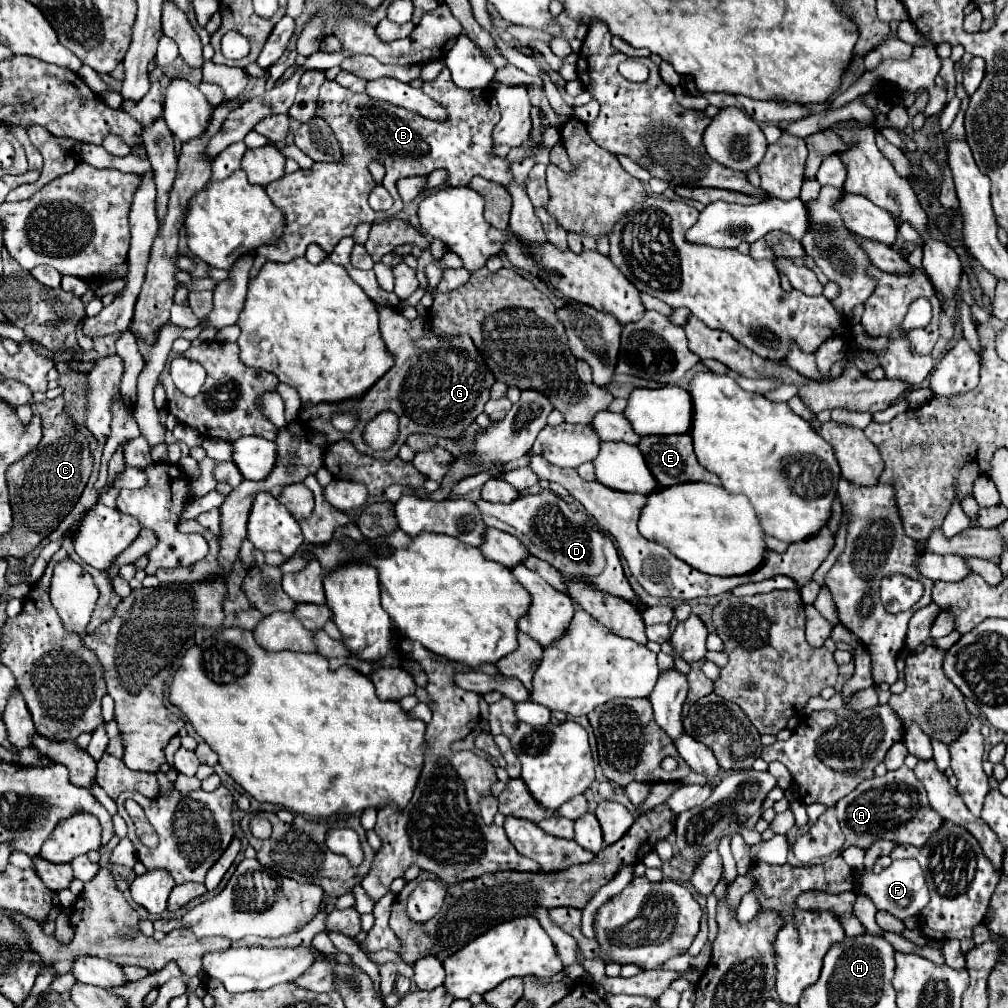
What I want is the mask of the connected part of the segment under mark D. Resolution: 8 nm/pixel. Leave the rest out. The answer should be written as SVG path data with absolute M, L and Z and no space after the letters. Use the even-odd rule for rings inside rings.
M553 491L521 495L517 501L507 505L479 499L477 507L487 527L495 527L521 539L537 559L543 559L549 565L557 567L557 571L561 571L563 575L585 579L585 583L597 587L597 591L617 595L625 601L631 601L633 605L637 603L637 595L623 573L621 559L611 537L587 513L571 511L569 505Z

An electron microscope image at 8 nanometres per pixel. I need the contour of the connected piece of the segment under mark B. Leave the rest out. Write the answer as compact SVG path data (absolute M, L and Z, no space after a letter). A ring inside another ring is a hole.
M447 67L433 81L423 83L423 91L441 103L449 119L439 123L413 115L407 109L381 103L369 95L349 93L335 81L325 81L321 85L317 115L329 123L343 147L343 163L315 163L311 169L295 171L267 187L271 201L285 211L287 227L285 235L275 245L259 247L249 279L255 279L267 261L289 263L295 257L303 257L311 243L319 245L325 253L331 253L343 237L351 237L359 223L377 223L393 217L401 211L401 199L395 189L401 177L427 177L435 169L447 171L447 185L467 187L475 175L485 177L497 185L507 187L513 181L511 161L497 157L493 153L493 127L499 123L501 113L497 99L493 95L481 95L457 87L451 79ZM377 159L387 167L383 187L393 197L393 207L389 211L373 211L369 207L369 193L375 189L375 181L367 165Z

